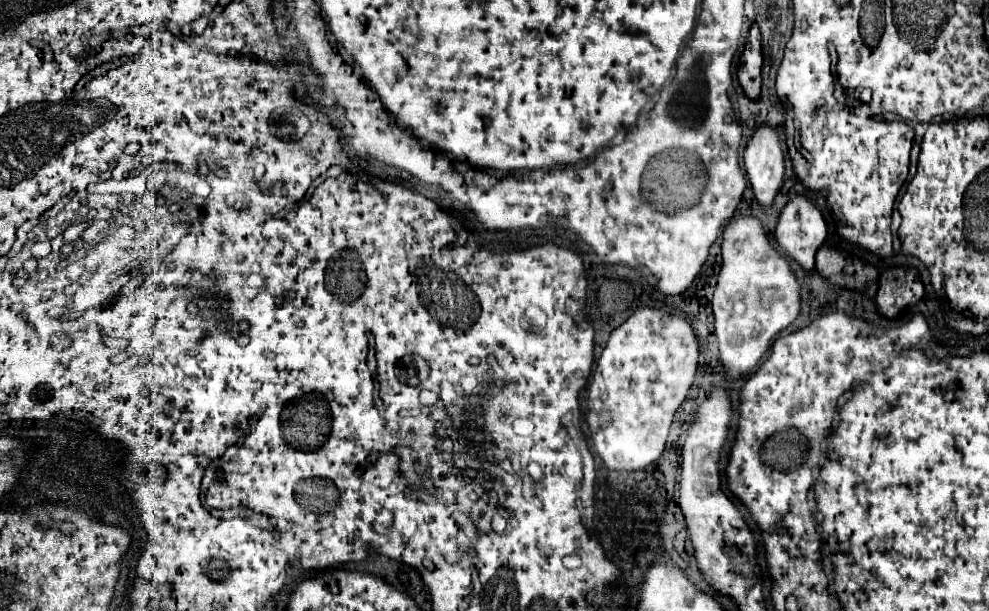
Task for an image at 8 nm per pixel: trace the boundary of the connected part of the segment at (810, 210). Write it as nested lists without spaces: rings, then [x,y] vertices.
[[[794,197],[780,213],[776,243],[808,273],[814,271],[814,255],[826,239],[826,221],[820,209],[806,197]]]

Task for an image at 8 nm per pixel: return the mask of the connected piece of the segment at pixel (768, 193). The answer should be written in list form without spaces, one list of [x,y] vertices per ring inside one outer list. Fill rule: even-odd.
[[[758,127],[744,151],[744,163],[758,203],[772,207],[784,175],[784,155],[774,129]]]

